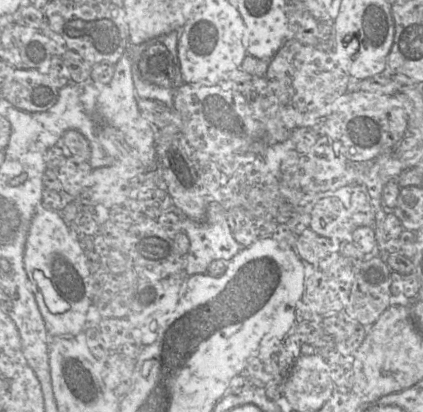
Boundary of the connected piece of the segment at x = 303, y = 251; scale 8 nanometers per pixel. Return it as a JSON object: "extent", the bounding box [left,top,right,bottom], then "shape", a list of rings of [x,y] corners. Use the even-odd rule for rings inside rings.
{"extent":[295,228,341,278],"shape":[[[307,228],[297,235],[295,251],[303,261],[305,277],[307,278],[307,263],[317,264],[333,253],[339,253],[341,241],[331,240]]]}

